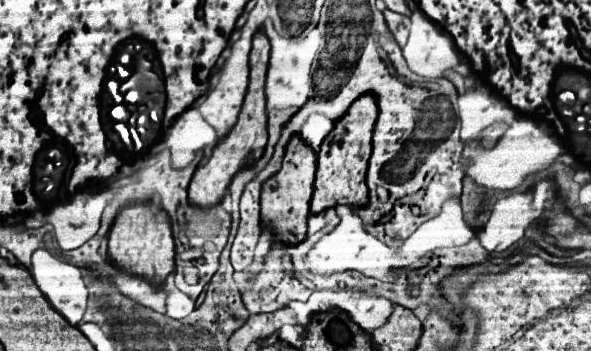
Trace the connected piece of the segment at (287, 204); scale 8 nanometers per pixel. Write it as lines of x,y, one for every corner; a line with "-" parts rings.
294,134
286,146
282,168
262,184
262,202
260,202
262,204
262,224
264,224
264,228
272,228
276,238
286,240
286,244
298,244
306,238
306,220
310,214
310,196
312,196
314,172
316,172
316,152
298,134

